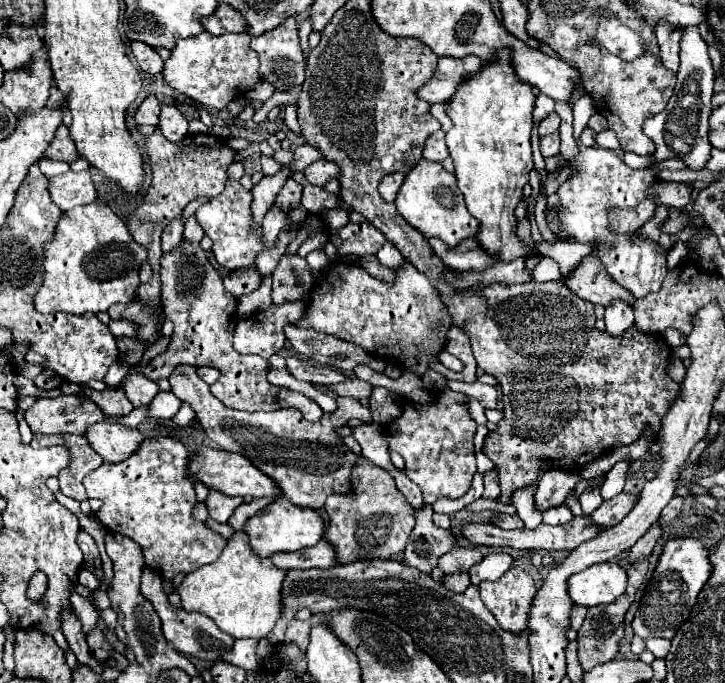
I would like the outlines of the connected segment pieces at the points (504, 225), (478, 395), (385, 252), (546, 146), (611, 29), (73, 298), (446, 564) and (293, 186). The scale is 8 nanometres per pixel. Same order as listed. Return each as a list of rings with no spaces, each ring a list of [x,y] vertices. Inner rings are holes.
[[[502,49],[498,57],[484,65],[482,71],[468,81],[460,83],[458,91],[450,99],[448,117],[454,121],[454,127],[446,133],[446,147],[454,161],[454,175],[458,179],[458,189],[464,195],[466,207],[472,217],[478,219],[480,229],[476,233],[476,241],[490,255],[498,255],[500,263],[510,263],[518,257],[528,255],[528,245],[516,233],[516,217],[514,209],[524,199],[522,187],[528,183],[528,173],[532,171],[532,147],[530,147],[530,131],[532,131],[532,109],[534,109],[534,93],[532,85],[518,81],[512,65],[510,51]]]
[[[448,381],[448,389],[456,391],[456,393],[464,393],[470,395],[474,399],[478,399],[484,407],[494,409],[498,403],[498,391],[492,385],[482,385],[480,381],[474,383],[460,383],[460,381]]]
[[[386,241],[378,251],[378,261],[390,269],[398,269],[398,265],[402,265],[402,253],[394,247],[392,241]]]
[[[558,133],[554,135],[546,135],[540,139],[540,151],[542,151],[542,157],[552,157],[552,155],[558,155],[560,153],[560,137]]]
[[[602,17],[596,33],[596,41],[620,59],[634,59],[642,55],[642,39],[632,29],[626,29],[614,17]]]
[[[102,201],[86,207],[74,207],[62,213],[56,225],[54,241],[44,245],[42,287],[34,295],[34,309],[40,313],[100,313],[114,303],[130,303],[140,285],[140,263],[146,261],[146,249],[138,245],[124,221]]]
[[[454,547],[450,553],[442,555],[442,561],[438,561],[438,567],[444,571],[444,575],[450,573],[462,573],[470,571],[472,565],[482,561],[482,553],[476,551],[474,547]]]
[[[292,177],[286,181],[286,185],[280,189],[274,205],[280,207],[282,211],[290,211],[294,207],[300,205],[300,197],[302,197],[302,185],[298,185]]]

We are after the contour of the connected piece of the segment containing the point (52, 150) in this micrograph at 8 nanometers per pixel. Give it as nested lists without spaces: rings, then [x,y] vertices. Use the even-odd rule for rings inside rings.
[[[66,125],[58,127],[58,131],[56,131],[52,143],[48,145],[44,157],[54,159],[54,161],[66,161],[66,163],[72,163],[78,159],[78,153],[74,149],[74,141],[70,139]]]

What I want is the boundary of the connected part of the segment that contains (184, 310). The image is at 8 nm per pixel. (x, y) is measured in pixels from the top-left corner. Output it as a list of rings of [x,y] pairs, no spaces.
[[[182,239],[182,243],[178,247],[174,247],[170,253],[162,255],[162,303],[164,303],[164,313],[166,317],[174,323],[174,335],[172,335],[172,343],[168,345],[168,349],[154,357],[146,369],[142,371],[150,381],[158,381],[158,379],[166,379],[170,377],[170,373],[174,371],[174,365],[180,363],[188,363],[188,365],[210,365],[222,371],[222,377],[210,386],[210,391],[214,397],[218,397],[226,407],[230,409],[240,409],[240,411],[274,411],[274,409],[284,409],[284,407],[296,407],[302,411],[302,415],[308,421],[318,421],[324,411],[320,409],[320,405],[312,399],[308,399],[302,393],[294,393],[286,387],[276,387],[270,385],[266,375],[268,375],[268,361],[262,361],[262,357],[254,357],[254,355],[240,355],[238,351],[232,349],[232,329],[236,327],[238,315],[236,315],[236,297],[232,293],[228,293],[222,285],[222,277],[220,273],[214,269],[214,265],[210,263],[208,253],[198,245],[198,243],[190,243],[186,239]]]

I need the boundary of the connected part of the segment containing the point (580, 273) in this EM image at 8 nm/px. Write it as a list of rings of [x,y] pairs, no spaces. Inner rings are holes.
[[[586,255],[582,261],[572,269],[568,275],[562,275],[564,285],[576,293],[580,299],[590,301],[594,305],[608,305],[610,301],[622,297],[626,303],[634,303],[630,291],[620,287],[612,277],[606,273],[600,257]]]

